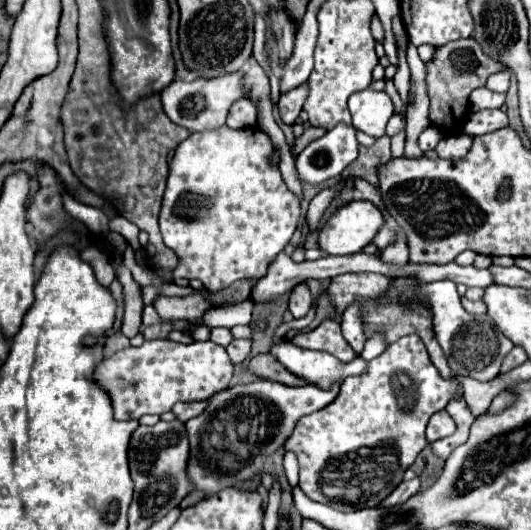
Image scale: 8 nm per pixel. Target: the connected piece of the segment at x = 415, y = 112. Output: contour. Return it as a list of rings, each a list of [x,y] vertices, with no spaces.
[[[409,42],[407,62],[411,72],[410,92],[412,103],[406,110],[406,140],[404,155],[412,159],[420,159],[422,151],[418,149],[417,139],[429,125],[428,113],[430,100],[426,89],[426,68],[420,59],[417,47]]]

